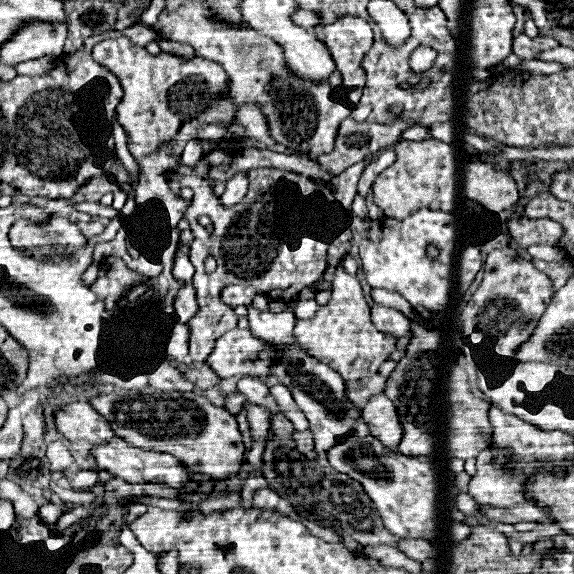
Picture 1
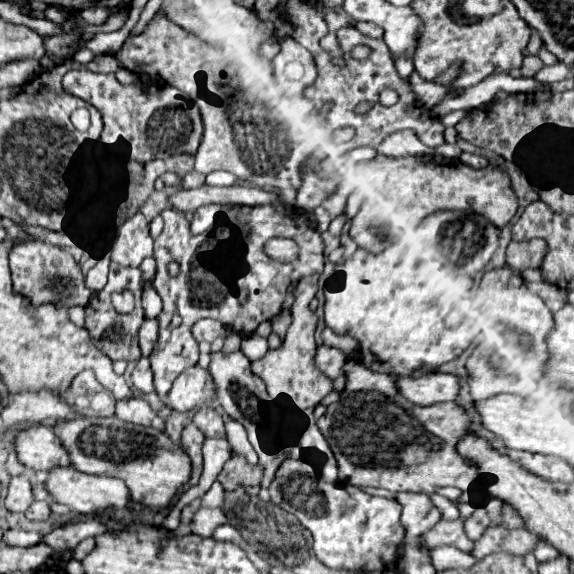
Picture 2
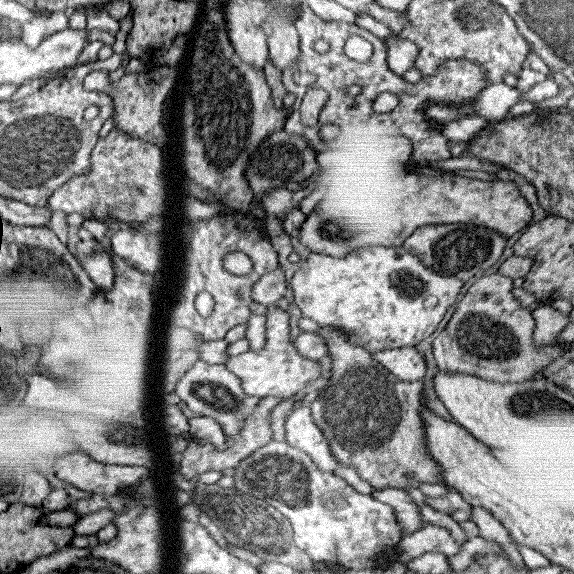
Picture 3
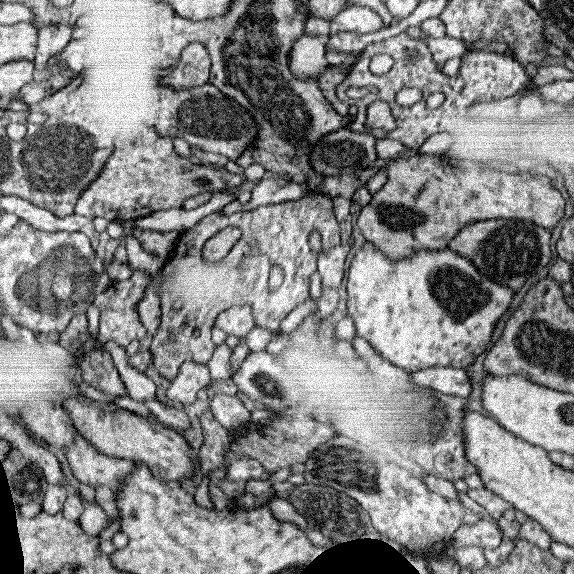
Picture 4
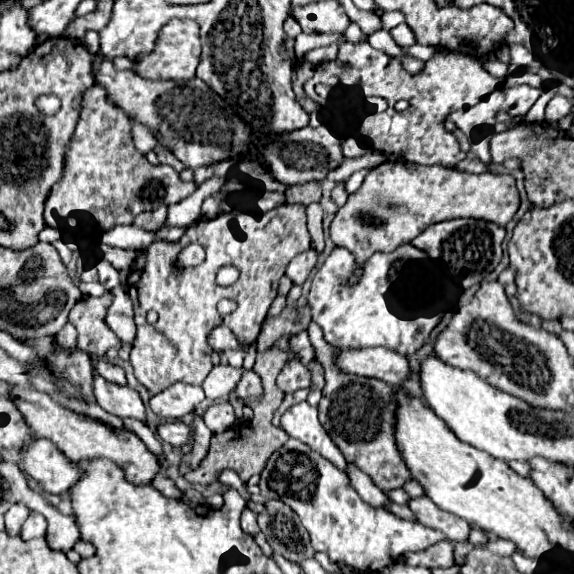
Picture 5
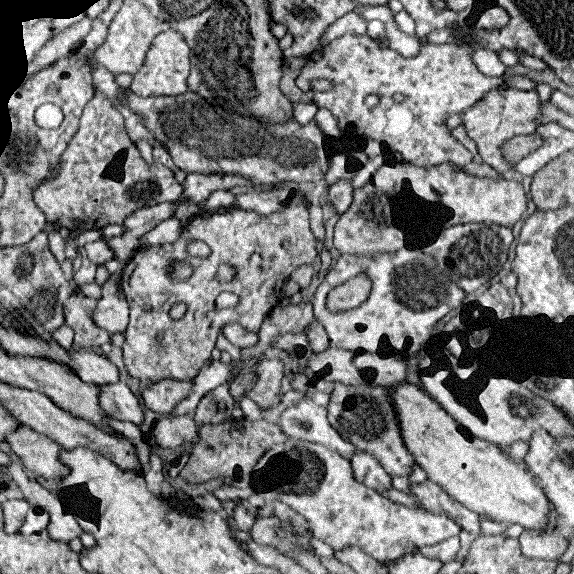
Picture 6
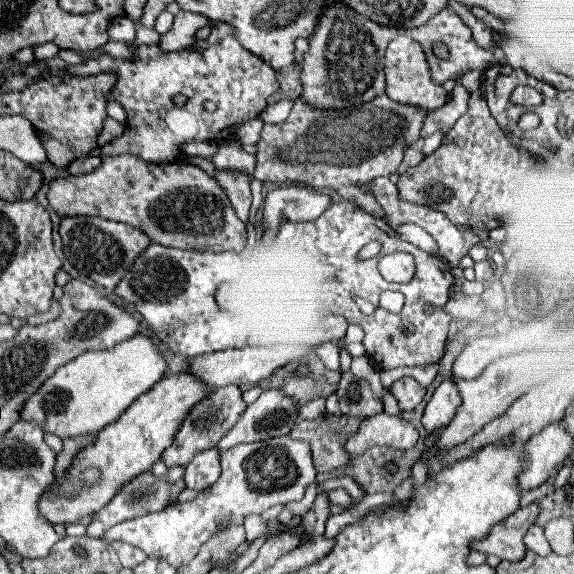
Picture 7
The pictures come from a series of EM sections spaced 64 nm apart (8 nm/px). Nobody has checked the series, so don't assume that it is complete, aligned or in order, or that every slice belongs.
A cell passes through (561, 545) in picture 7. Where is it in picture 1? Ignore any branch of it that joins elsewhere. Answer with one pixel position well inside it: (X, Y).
(60, 458)

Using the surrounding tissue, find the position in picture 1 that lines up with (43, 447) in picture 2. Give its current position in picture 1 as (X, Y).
(76, 418)

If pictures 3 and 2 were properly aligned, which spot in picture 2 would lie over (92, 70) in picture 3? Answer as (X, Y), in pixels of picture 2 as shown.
(69, 74)

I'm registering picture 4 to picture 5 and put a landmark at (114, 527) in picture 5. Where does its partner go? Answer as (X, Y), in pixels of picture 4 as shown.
(145, 522)

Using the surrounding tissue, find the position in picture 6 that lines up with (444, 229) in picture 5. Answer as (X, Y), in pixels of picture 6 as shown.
(448, 236)

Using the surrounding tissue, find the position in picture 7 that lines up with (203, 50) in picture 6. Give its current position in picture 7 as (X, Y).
(372, 54)

